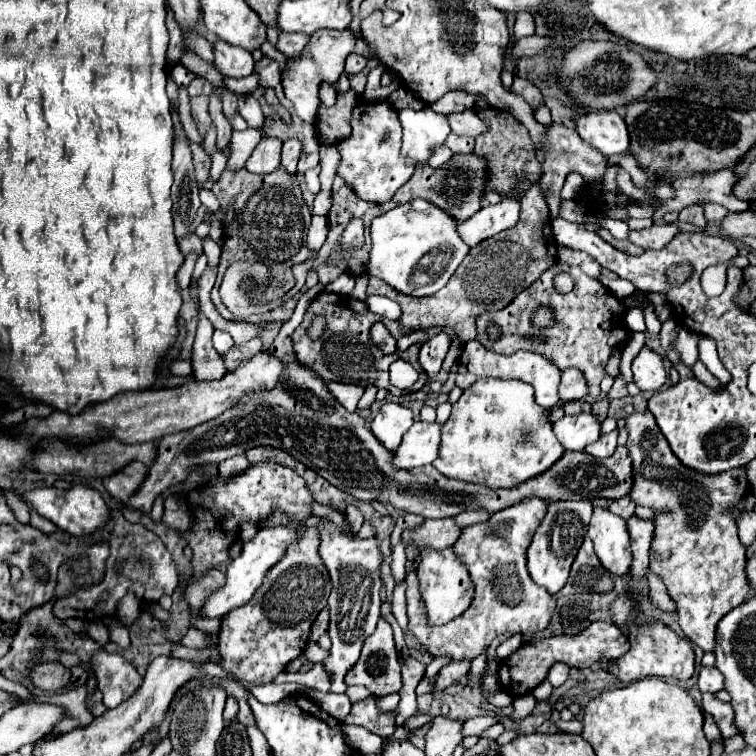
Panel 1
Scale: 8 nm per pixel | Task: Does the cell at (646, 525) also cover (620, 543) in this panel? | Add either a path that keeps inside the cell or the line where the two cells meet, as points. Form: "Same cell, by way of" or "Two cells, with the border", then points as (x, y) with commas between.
Two cells, with the border (626, 521), (626, 526), (630, 536), (631, 552), (633, 554), (633, 562), (628, 579)

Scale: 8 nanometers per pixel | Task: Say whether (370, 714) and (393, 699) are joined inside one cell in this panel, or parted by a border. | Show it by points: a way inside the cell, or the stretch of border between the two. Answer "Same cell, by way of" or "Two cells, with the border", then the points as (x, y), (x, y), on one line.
Two cells, with the border (375, 697), (377, 707), (383, 714), (390, 712), (394, 713)

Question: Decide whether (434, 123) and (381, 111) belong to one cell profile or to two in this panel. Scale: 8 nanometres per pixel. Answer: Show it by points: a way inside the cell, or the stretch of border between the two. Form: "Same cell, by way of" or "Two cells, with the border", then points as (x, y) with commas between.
Two cells, with the border (397, 108), (397, 117), (400, 121), (401, 129), (403, 130), (403, 144), (401, 151), (405, 157), (413, 158), (415, 160), (415, 163)

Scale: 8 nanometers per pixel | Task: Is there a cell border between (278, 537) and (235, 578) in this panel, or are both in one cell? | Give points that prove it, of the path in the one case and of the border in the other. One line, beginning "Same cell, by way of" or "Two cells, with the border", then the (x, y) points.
Same cell, by way of (246, 563)

